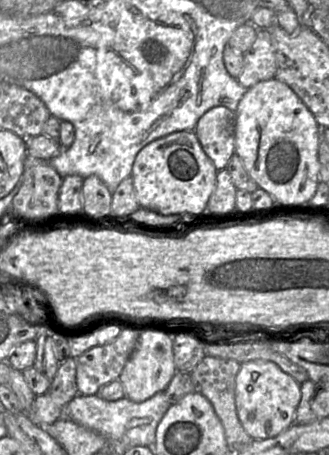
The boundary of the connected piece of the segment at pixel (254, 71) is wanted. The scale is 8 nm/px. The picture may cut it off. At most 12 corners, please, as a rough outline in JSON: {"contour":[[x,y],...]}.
{"contour":[[258,29],[237,80],[248,89],[274,78],[269,32]]}

